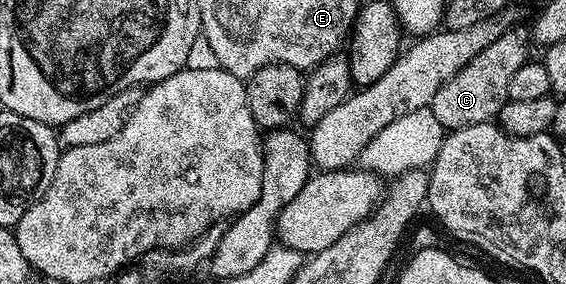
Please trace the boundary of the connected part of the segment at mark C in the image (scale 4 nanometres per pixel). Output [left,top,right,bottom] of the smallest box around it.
[429,27,529,130]

